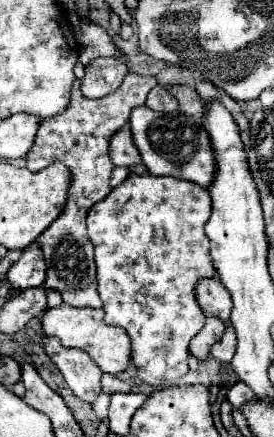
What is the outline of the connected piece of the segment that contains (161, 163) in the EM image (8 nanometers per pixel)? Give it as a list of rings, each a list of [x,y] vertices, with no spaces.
[[[196,101],[196,109],[190,113],[190,119],[180,111],[172,113],[156,113],[148,107],[132,109],[130,129],[132,139],[142,155],[144,165],[152,175],[172,175],[176,179],[186,179],[198,183],[200,187],[208,187],[212,181],[212,149],[208,145],[208,135],[204,137],[204,127],[200,125],[202,103]]]

